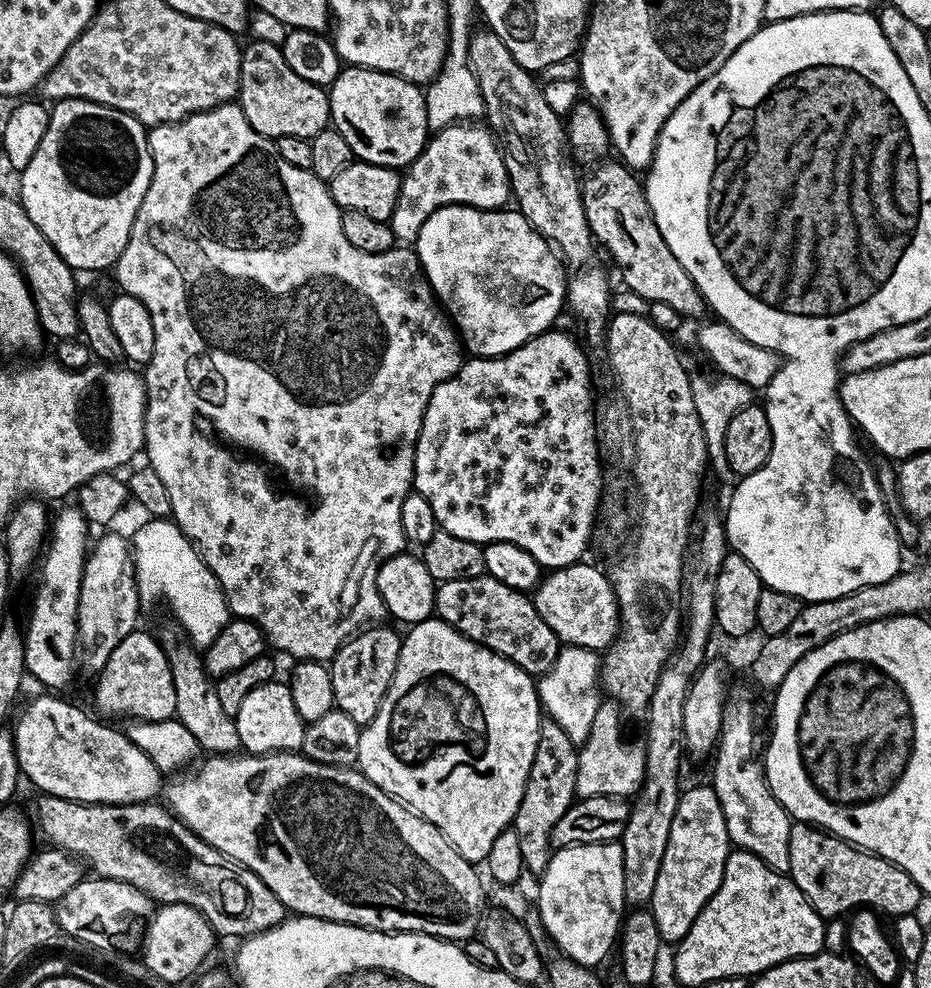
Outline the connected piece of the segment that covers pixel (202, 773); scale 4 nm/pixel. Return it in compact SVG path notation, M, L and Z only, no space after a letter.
M299 751L212 754L207 759L205 764L195 765L196 772L188 770L169 779L172 780L169 784L167 781L162 792L167 807L190 831L201 836L210 846L214 846L214 850L226 854L231 860L237 860L242 866L258 874L258 878L262 878L262 882L266 882L266 886L270 886L270 890L278 894L278 898L289 913L297 916L313 916L319 920L333 920L339 924L356 924L360 928L372 928L376 932L421 932L427 936L437 936L439 940L453 942L471 940L477 935L482 913L486 908L484 888L480 885L477 869L469 860L462 858L462 854L458 854L454 846L450 846L448 839L430 821L423 820L408 805L400 803L392 796L387 796L381 788L374 786L374 782L367 780L363 772L352 766L314 762Z

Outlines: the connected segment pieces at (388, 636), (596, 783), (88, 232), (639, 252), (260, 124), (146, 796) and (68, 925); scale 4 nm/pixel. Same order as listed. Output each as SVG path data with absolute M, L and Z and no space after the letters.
M377 622L348 637L330 661L335 707L350 714L350 718L354 718L354 722L361 726L374 718L380 699L386 694L398 666L402 636L399 631L396 633L386 625L387 623Z
M601 703L598 714L594 714L594 726L584 744L578 748L578 778L576 795L580 798L595 796L618 796L632 798L639 793L644 780L644 744L627 744L620 729L622 712L615 703Z
M70 98L57 100L48 114L46 134L34 150L34 158L19 173L20 205L30 214L30 222L42 230L44 237L58 250L58 254L73 270L96 272L99 268L111 269L119 260L138 206L146 198L150 178L154 174L154 162L148 145L149 129L138 118L98 102Z
M616 158L605 159L596 166L592 176L585 175L582 180L584 213L595 243L612 255L625 286L648 304L666 302L666 306L678 310L681 318L702 315L706 312L704 296L678 258L670 254L670 246L666 246L666 238L662 238L662 230L654 222L641 177Z
M253 39L251 43L240 54L242 70L238 103L242 114L246 114L246 122L250 122L258 134L273 142L283 136L311 138L329 127L332 111L327 91L321 85L306 82L306 78L294 74L286 63L281 45L258 39Z
M44 694L32 700L20 712L16 728L12 732L12 741L16 747L16 757L25 781L40 788L41 793L57 796L77 804L143 804L151 801L152 796L161 791L162 774L154 762L138 746L128 740L123 731L111 728L111 723L91 720L82 709L68 700L59 700L59 695Z
M85 878L55 901L54 911L61 933L73 932L82 943L92 948L139 953L144 942L146 921L154 912L154 901L142 890L121 880Z

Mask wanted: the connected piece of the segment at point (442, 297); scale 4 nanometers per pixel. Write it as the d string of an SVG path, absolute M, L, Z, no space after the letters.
M446 206L434 210L426 222L422 222L422 230L417 234L414 241L414 251L420 260L420 270L424 274L432 288L432 295L442 305L445 313L450 317L465 349L472 351L471 355L476 358L491 358L494 356L505 356L508 352L513 352L518 346L522 346L533 336L539 336L542 332L547 332L553 327L556 315L566 304L566 268L562 263L557 251L548 243L548 239L529 222L518 210L508 212L504 208L475 208L474 206Z

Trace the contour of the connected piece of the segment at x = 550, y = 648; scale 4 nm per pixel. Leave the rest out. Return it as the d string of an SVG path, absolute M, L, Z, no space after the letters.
M487 574L440 584L436 589L435 615L475 644L505 656L533 678L543 676L554 666L562 647L562 641L542 622L542 614L525 593Z

